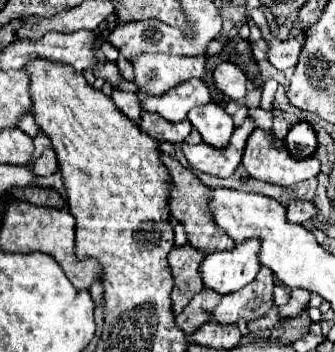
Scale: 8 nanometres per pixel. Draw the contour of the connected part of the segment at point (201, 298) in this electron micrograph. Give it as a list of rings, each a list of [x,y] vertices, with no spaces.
[[[203,289],[201,293],[197,293],[197,295],[189,301],[189,305],[183,309],[183,313],[175,319],[177,327],[179,327],[185,335],[195,333],[203,323],[209,321],[211,309],[217,305],[217,301],[221,301],[221,297],[215,297],[215,293],[207,293],[207,289]]]

